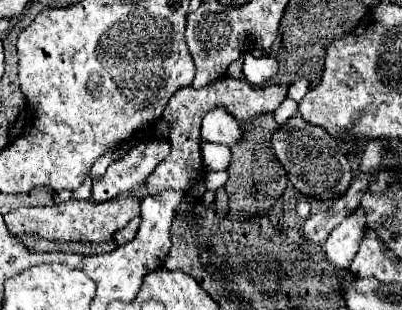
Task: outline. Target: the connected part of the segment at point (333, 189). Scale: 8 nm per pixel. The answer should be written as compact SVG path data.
M291 117L285 127L273 133L273 151L287 171L291 185L305 195L317 199L333 199L341 195L351 183L351 169L343 145L327 135L321 127L303 123L301 117Z

